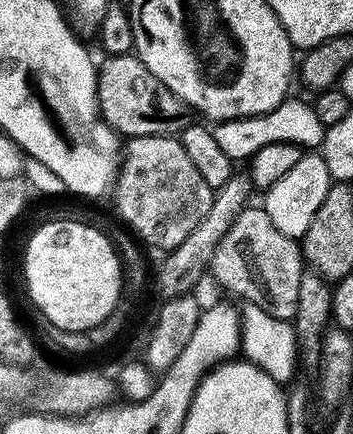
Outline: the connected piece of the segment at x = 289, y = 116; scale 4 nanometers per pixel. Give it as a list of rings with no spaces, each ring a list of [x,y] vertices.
[[[286,98],[275,110],[265,112],[261,116],[244,116],[239,120],[222,120],[213,128],[215,142],[219,142],[223,154],[234,162],[248,161],[263,146],[271,146],[275,142],[293,144],[302,150],[320,149],[324,140],[324,131],[312,132],[312,128],[319,125],[319,118],[315,115],[312,103],[304,104],[301,100]]]

